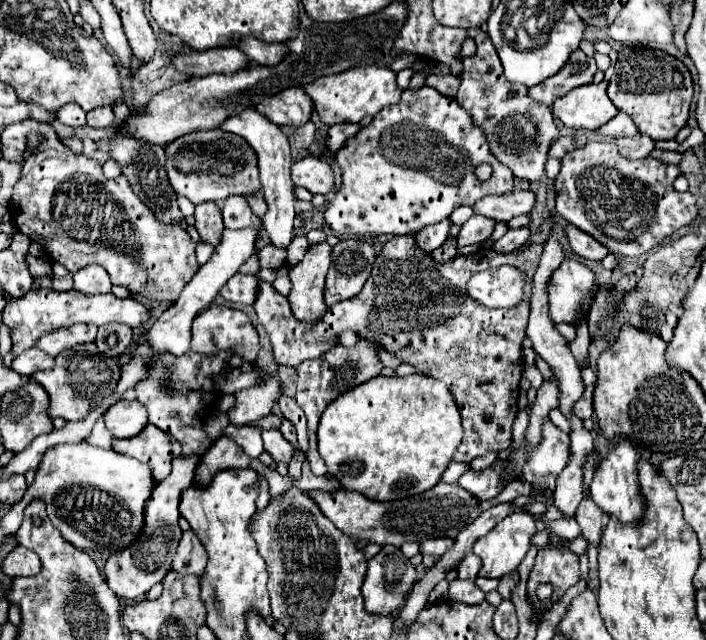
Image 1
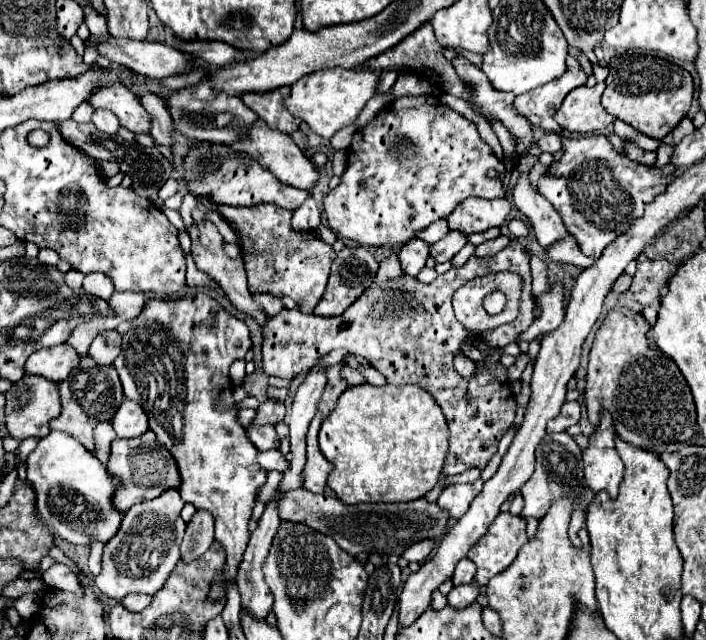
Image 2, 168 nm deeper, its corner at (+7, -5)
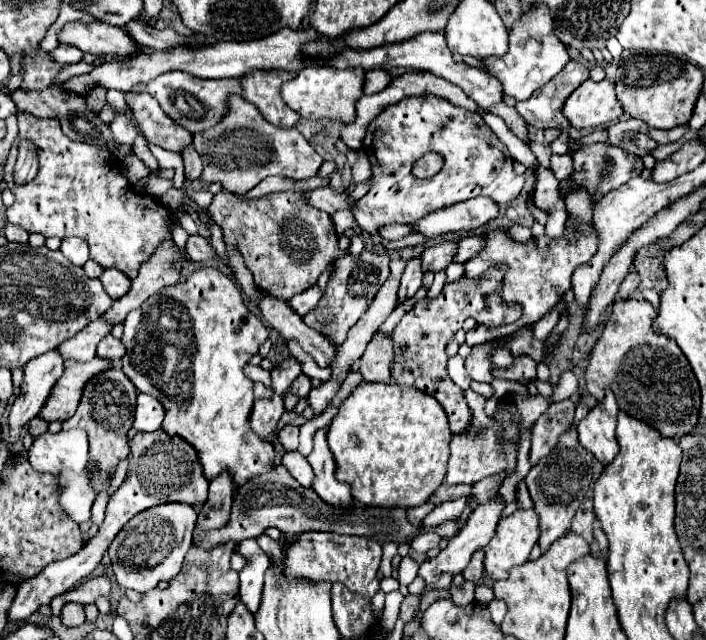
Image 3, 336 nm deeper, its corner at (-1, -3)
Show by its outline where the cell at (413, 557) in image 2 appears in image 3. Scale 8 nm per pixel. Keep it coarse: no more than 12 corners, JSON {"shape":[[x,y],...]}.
{"shape":[[424,532],[412,540],[410,548],[426,554],[436,548],[440,536]]}

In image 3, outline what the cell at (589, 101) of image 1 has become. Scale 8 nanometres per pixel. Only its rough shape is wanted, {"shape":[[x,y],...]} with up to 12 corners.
{"shape":[[586,80],[562,114],[588,130],[620,120],[610,80]]}

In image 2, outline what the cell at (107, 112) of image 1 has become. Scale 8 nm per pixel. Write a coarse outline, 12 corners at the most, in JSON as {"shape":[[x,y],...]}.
{"shape":[[96,110],[92,122],[106,134],[116,134],[120,120],[110,110]]}

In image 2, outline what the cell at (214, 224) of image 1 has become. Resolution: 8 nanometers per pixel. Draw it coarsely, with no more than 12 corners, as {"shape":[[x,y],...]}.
{"shape":[[210,220],[188,230],[192,258],[230,302],[260,326],[264,308],[248,290],[244,262],[222,250]]}

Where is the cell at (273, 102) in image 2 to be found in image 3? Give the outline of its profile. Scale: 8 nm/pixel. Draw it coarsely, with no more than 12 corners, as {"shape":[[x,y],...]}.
{"shape":[[256,70],[242,78],[244,98],[278,128],[300,120],[280,96],[290,74]]}

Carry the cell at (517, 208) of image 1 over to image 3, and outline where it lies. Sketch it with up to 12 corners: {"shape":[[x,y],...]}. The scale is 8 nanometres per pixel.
{"shape":[[488,198],[464,200],[418,220],[420,234],[470,232],[498,218]]}

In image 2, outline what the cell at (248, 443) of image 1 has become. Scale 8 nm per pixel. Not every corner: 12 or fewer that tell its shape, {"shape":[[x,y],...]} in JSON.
{"shape":[[280,450],[260,452],[258,458],[264,470],[286,472],[290,462]]}

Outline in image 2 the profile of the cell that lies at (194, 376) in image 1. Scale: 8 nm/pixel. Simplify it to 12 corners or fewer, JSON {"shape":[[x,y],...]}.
{"shape":[[150,298],[114,362],[226,564],[268,472],[238,422],[244,320]]}

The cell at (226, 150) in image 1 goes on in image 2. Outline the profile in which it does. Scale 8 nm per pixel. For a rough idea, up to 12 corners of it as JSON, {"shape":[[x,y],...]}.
{"shape":[[226,144],[184,160],[192,194],[228,206],[296,210],[308,190],[282,184]]}

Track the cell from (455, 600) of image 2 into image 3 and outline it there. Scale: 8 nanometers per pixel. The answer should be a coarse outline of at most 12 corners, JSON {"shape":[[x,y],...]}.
{"shape":[[468,582],[460,588],[450,586],[454,604],[474,602],[476,584]]}

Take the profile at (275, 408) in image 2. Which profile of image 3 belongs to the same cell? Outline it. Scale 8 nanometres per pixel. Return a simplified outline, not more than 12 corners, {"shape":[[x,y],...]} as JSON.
{"shape":[[302,374],[292,382],[290,394],[306,398],[312,384]]}

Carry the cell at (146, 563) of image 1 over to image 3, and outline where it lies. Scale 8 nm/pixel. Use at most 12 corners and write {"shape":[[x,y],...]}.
{"shape":[[160,504],[108,548],[116,582],[144,594],[180,572],[198,516]]}

